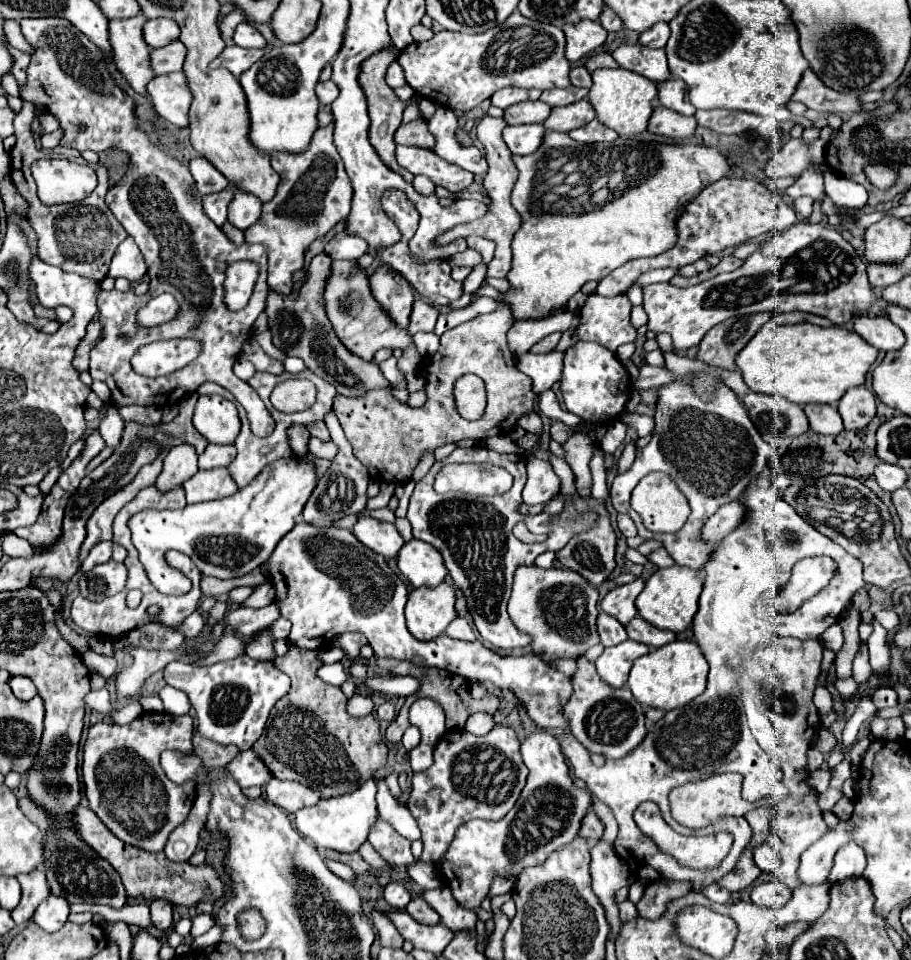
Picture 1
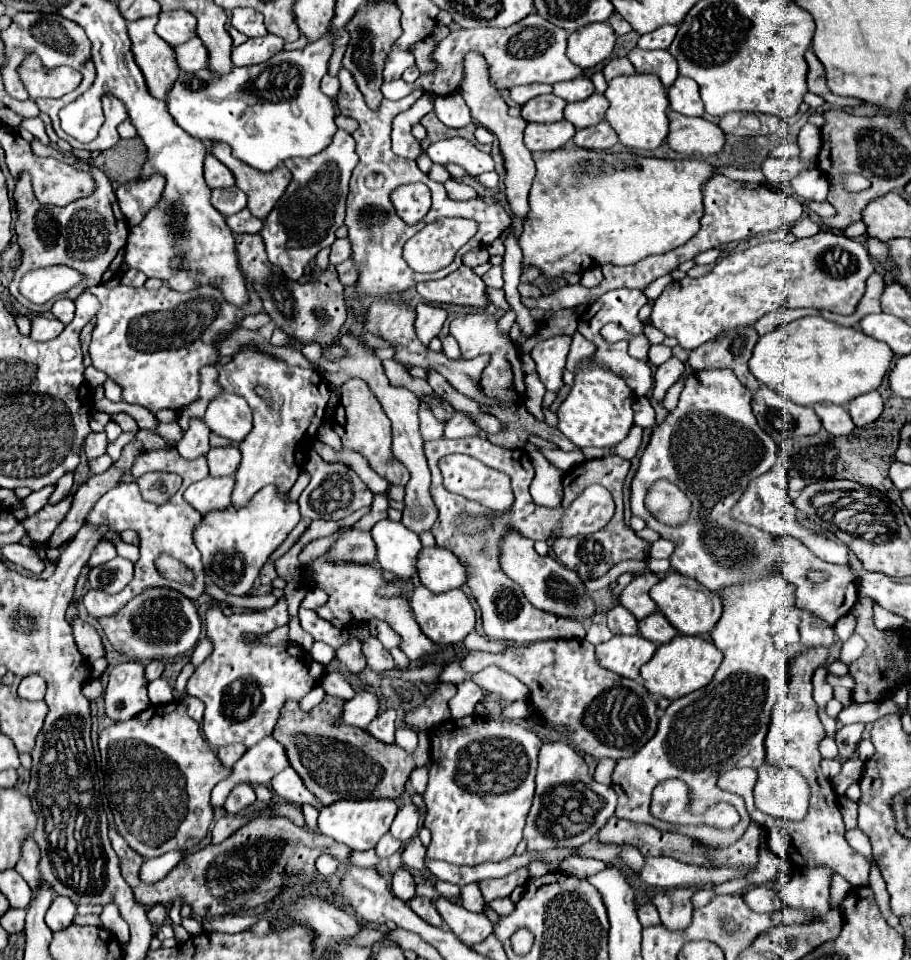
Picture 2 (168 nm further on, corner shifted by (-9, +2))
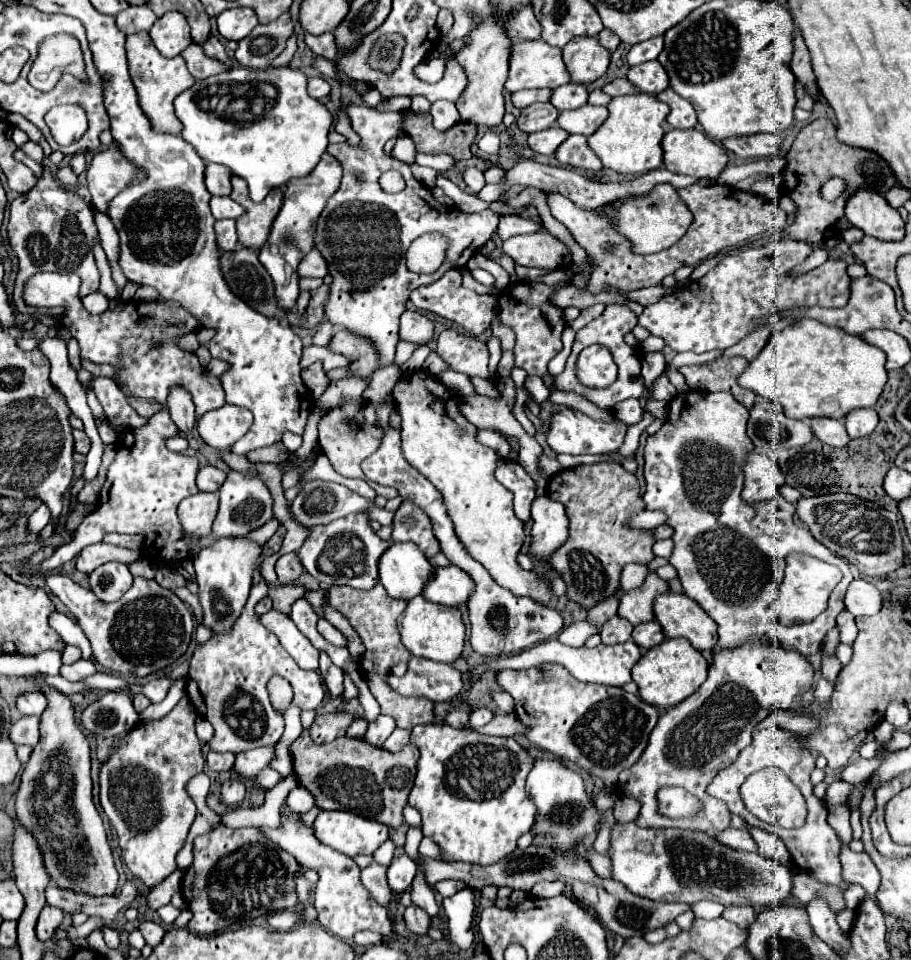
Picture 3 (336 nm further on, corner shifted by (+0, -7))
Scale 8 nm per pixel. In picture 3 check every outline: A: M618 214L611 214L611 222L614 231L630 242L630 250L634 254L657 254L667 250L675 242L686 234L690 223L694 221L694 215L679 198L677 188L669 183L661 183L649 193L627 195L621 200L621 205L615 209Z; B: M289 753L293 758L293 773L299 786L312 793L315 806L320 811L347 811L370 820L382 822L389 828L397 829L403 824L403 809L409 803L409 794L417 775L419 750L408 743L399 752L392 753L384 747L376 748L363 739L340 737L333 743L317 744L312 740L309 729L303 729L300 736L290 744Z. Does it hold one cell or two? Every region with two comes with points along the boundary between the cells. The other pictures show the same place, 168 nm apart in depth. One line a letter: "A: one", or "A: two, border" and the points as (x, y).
A: one
B: one

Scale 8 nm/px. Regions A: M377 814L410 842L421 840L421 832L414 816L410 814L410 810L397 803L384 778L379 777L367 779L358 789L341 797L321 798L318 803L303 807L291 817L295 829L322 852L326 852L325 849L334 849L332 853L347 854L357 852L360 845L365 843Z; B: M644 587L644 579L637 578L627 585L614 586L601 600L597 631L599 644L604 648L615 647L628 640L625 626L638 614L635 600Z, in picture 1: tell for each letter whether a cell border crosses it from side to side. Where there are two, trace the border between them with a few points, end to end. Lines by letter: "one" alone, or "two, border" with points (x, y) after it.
A: two, border (375, 777), (374, 798), (377, 813)
B: two, border (601, 612), (605, 611), (625, 625)

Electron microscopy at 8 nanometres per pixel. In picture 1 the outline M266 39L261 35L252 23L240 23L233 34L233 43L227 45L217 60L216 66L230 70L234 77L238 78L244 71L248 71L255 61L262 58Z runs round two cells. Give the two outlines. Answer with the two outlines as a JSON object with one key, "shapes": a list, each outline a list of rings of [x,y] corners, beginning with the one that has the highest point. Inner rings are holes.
{"shapes":[[[[240,23],[233,34],[233,42],[238,47],[263,49],[267,48],[266,39],[261,35],[252,23]]],[[[233,42],[217,57],[215,65],[230,70],[230,73],[238,78],[244,71],[248,71],[255,61],[261,59],[263,53],[263,49],[238,47]]]]}

